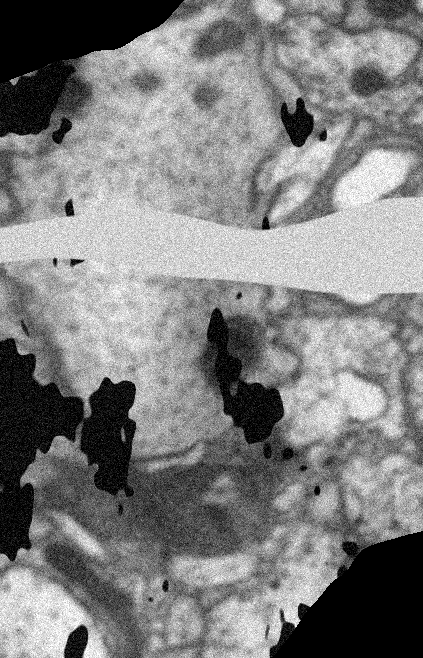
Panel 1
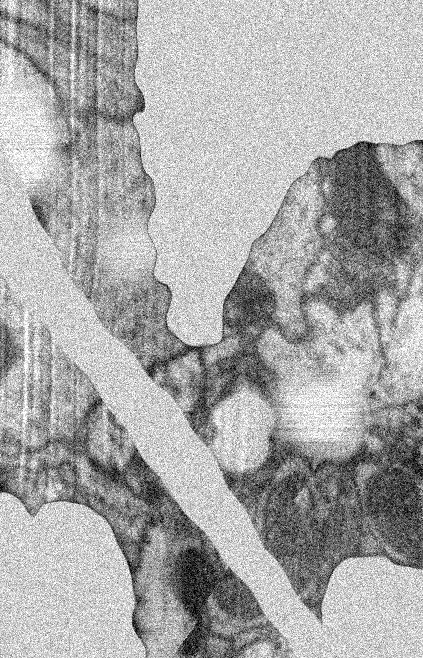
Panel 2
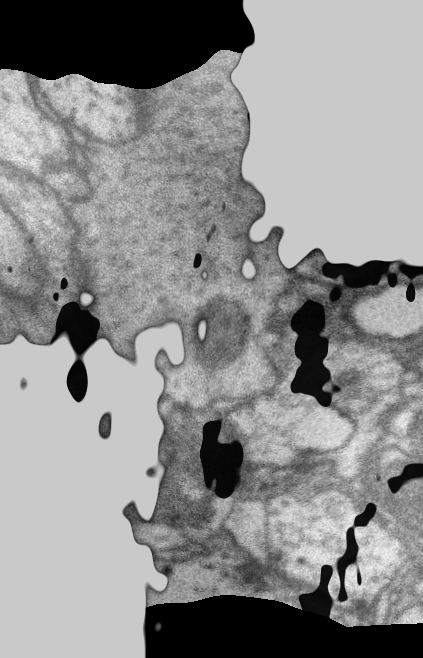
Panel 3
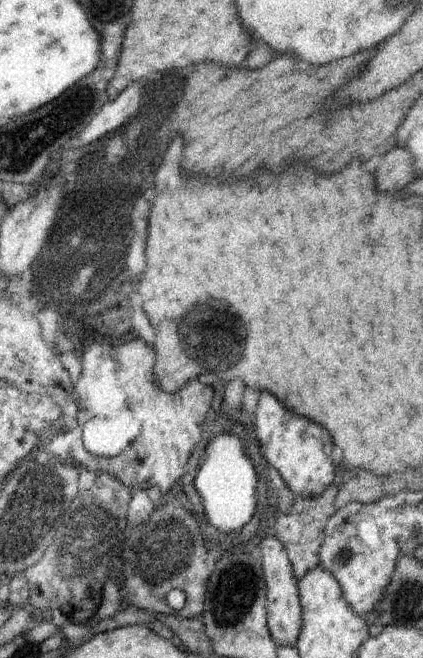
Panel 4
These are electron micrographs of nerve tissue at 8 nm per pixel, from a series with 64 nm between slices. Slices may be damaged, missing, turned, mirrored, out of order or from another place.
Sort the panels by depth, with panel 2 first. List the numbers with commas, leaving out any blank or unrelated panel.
2, 4, 1, 3

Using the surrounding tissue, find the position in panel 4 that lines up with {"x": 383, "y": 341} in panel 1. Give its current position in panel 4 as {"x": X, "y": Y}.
{"x": 157, "y": 477}

